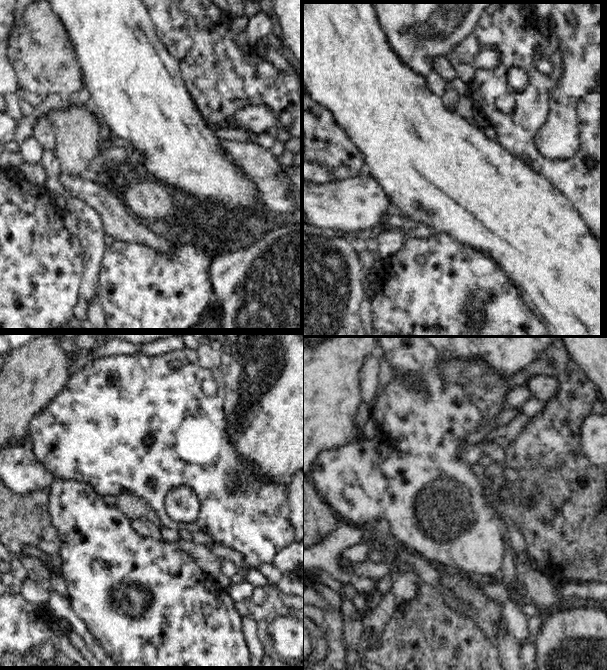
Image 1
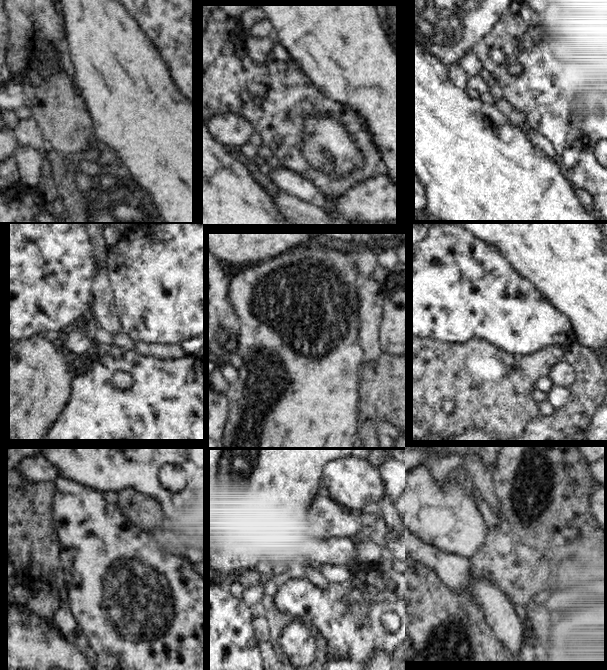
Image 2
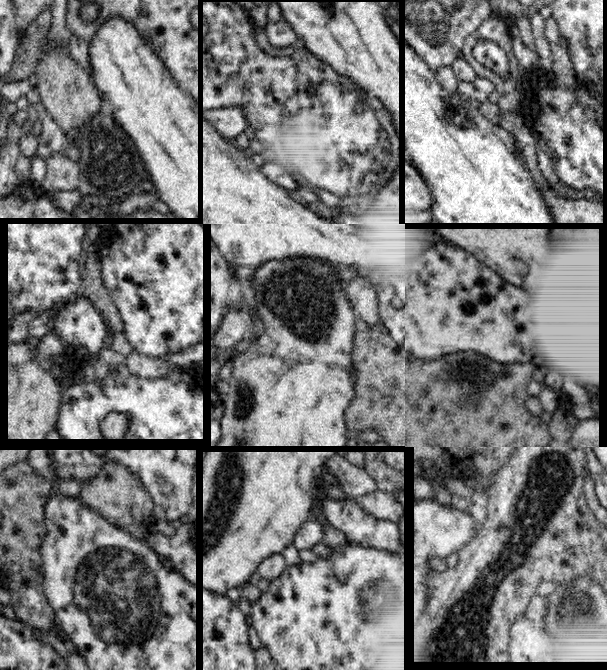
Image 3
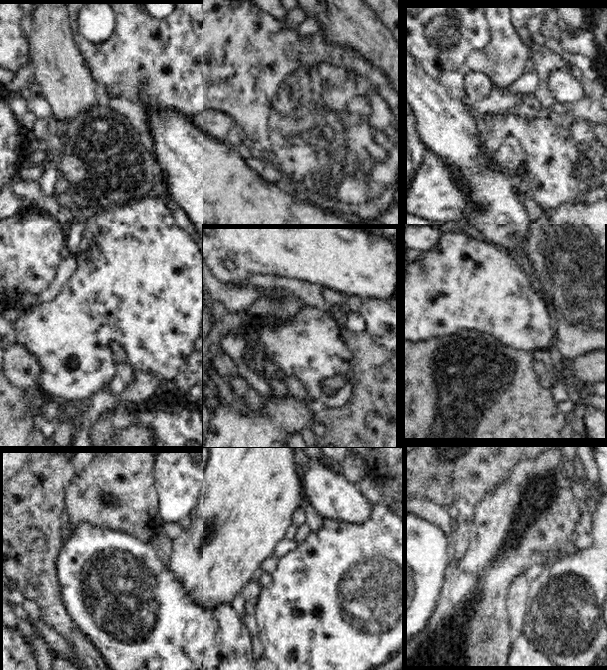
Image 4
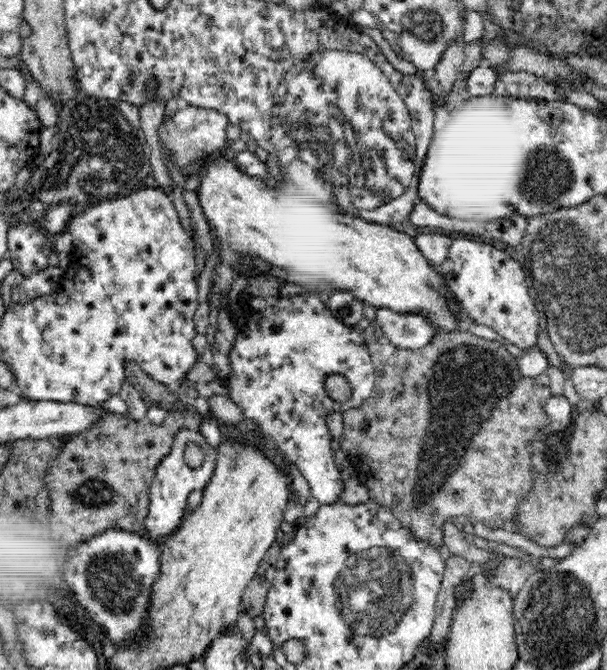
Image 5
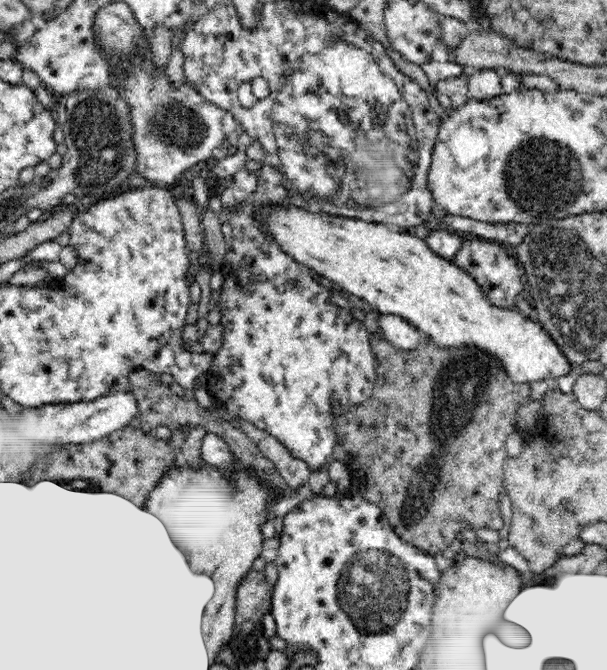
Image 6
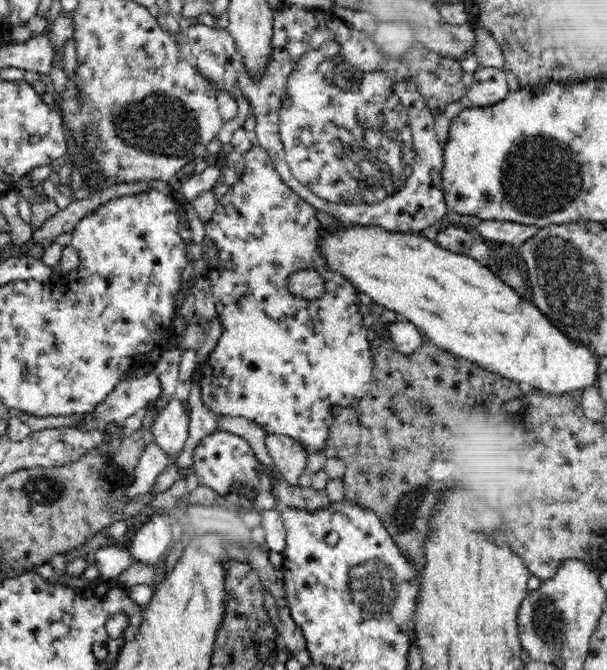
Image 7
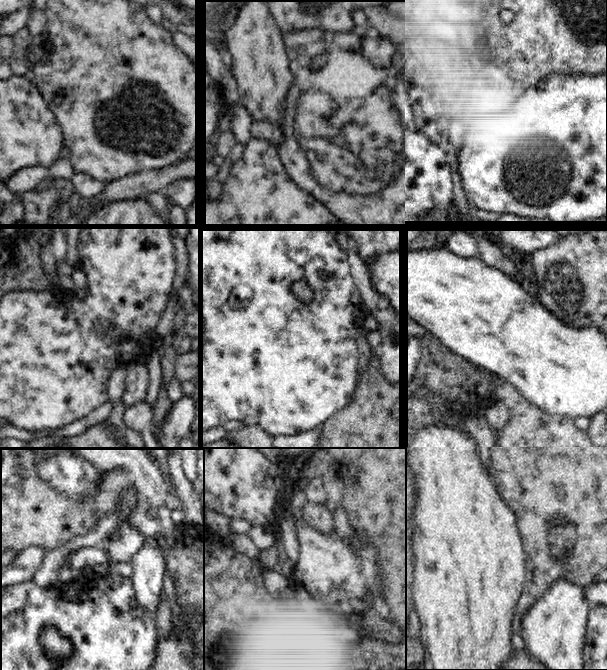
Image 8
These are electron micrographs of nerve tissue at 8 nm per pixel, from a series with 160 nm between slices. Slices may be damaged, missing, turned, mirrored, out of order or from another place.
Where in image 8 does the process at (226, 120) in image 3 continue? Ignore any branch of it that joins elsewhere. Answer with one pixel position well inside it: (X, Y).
(129, 101)

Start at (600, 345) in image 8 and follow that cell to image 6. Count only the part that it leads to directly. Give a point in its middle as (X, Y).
(396, 272)

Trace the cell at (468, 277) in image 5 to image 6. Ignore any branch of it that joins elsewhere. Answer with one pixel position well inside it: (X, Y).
(488, 264)

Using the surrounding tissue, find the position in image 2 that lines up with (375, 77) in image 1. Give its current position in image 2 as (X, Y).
(374, 79)

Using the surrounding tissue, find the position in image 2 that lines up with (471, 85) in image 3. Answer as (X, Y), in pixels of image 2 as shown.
(486, 82)

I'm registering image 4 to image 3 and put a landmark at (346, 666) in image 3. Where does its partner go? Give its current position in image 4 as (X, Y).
(344, 662)

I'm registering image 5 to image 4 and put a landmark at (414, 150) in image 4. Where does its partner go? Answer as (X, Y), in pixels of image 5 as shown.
(412, 142)

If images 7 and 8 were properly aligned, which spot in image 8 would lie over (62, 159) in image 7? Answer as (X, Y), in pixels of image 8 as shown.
(55, 159)

